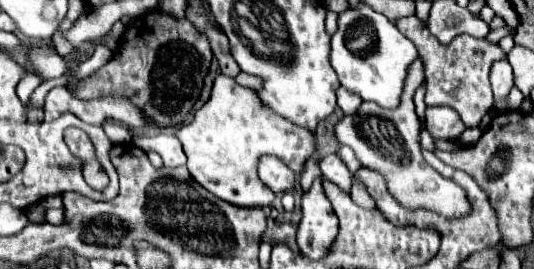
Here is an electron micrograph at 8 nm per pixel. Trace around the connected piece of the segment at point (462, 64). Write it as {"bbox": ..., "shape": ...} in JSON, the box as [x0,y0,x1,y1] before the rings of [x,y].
{"bbox":[396,16,506,126],"shape":[[[416,16],[402,18],[396,22],[404,36],[408,36],[422,54],[426,70],[426,106],[448,106],[456,110],[464,124],[478,126],[482,116],[492,108],[492,88],[488,72],[494,61],[506,58],[499,45],[485,38],[474,38],[468,34],[456,36],[450,46],[442,46]]]}

